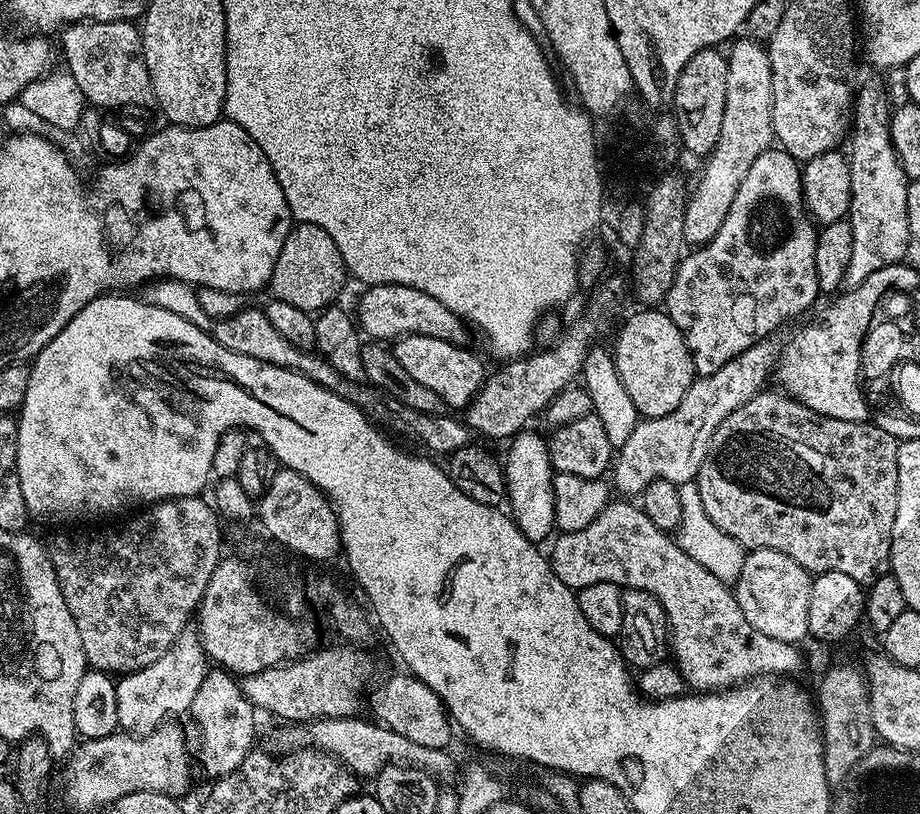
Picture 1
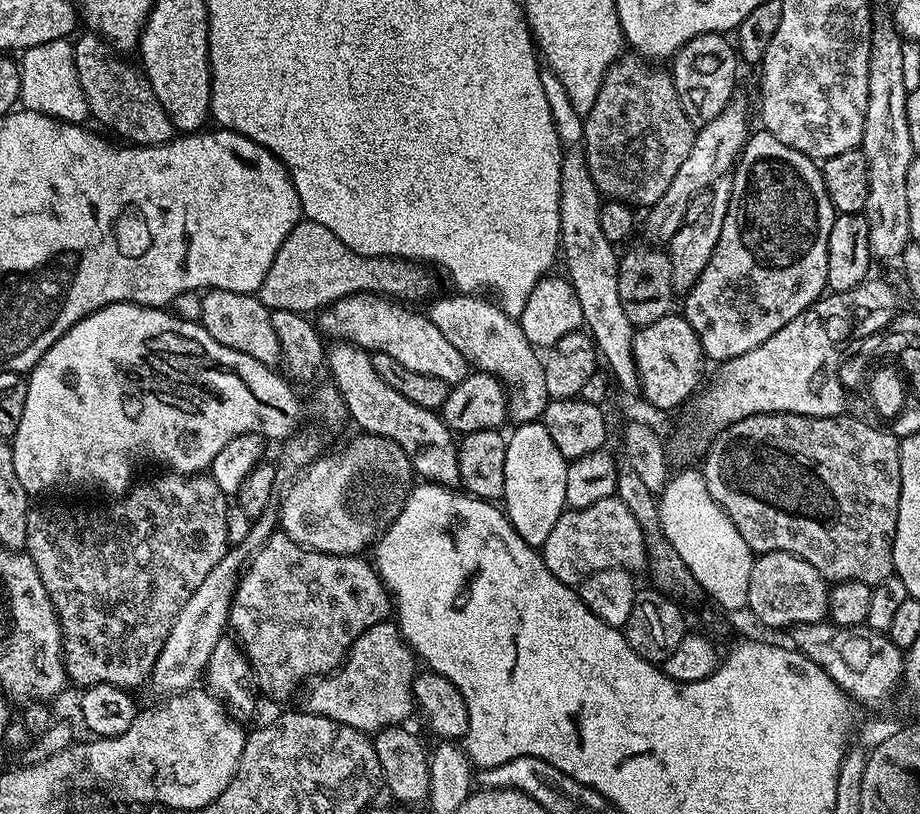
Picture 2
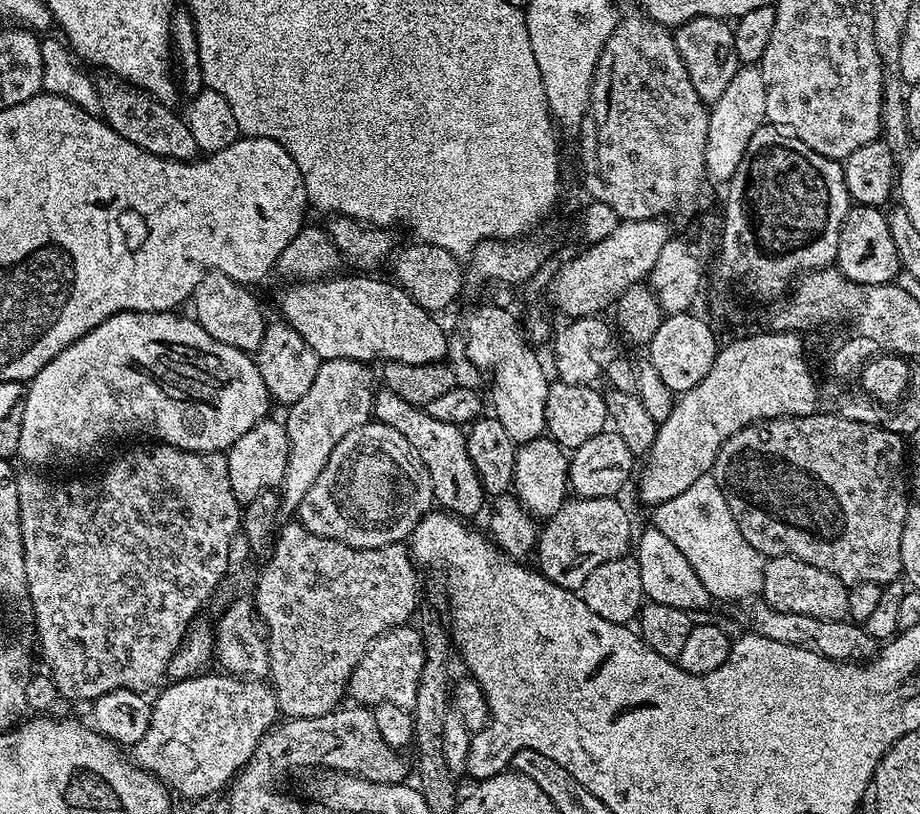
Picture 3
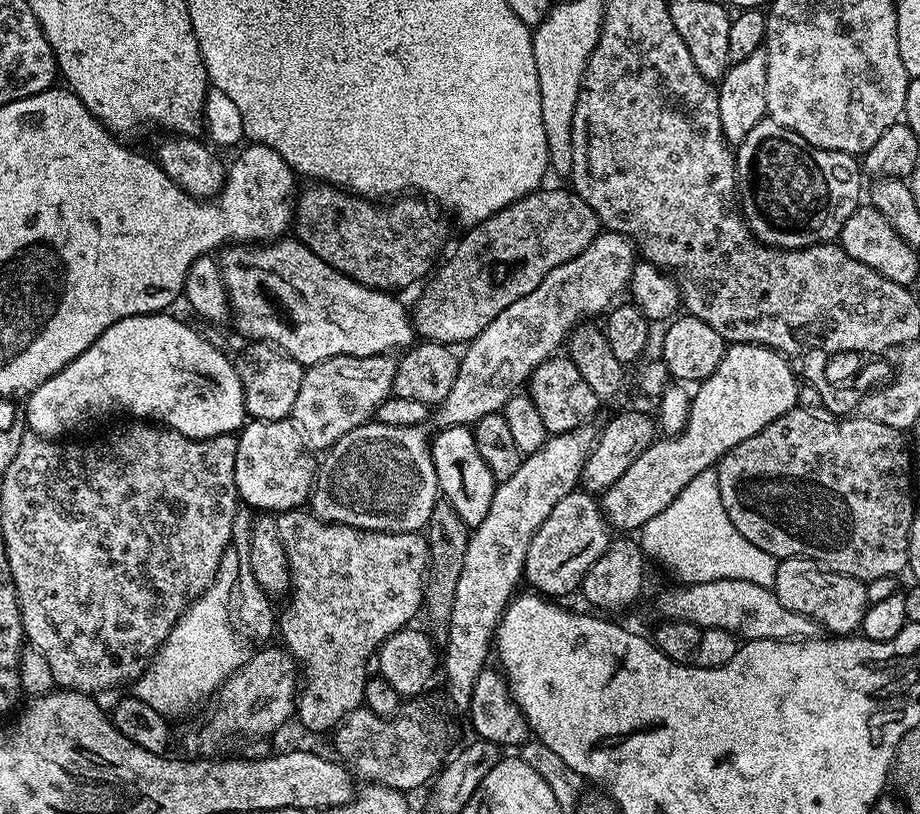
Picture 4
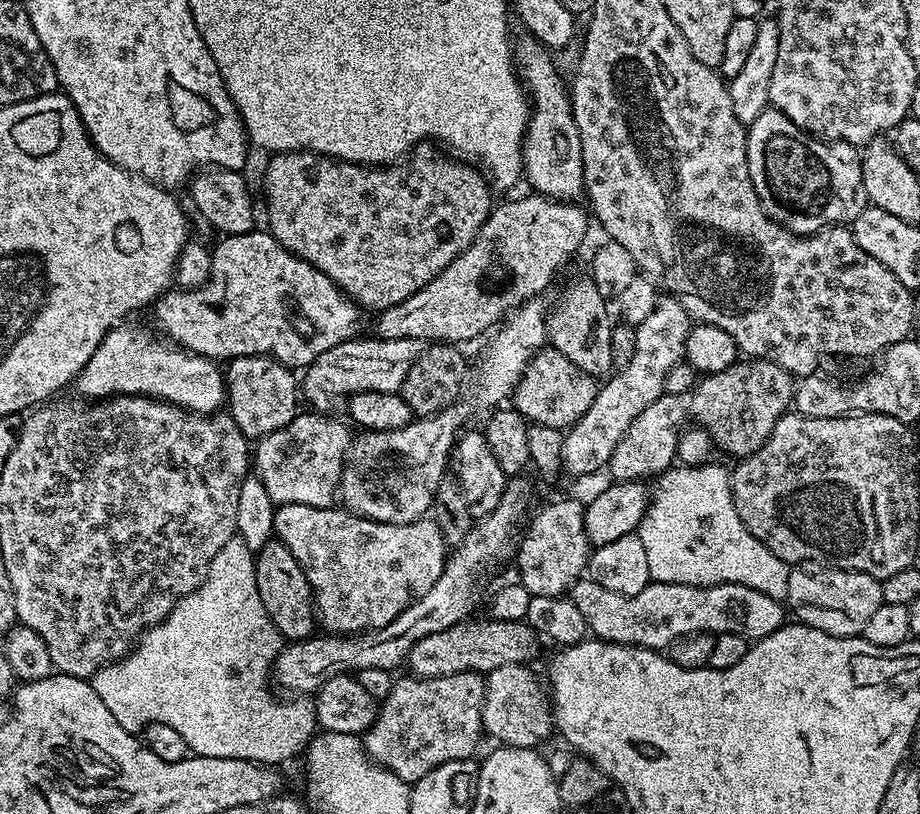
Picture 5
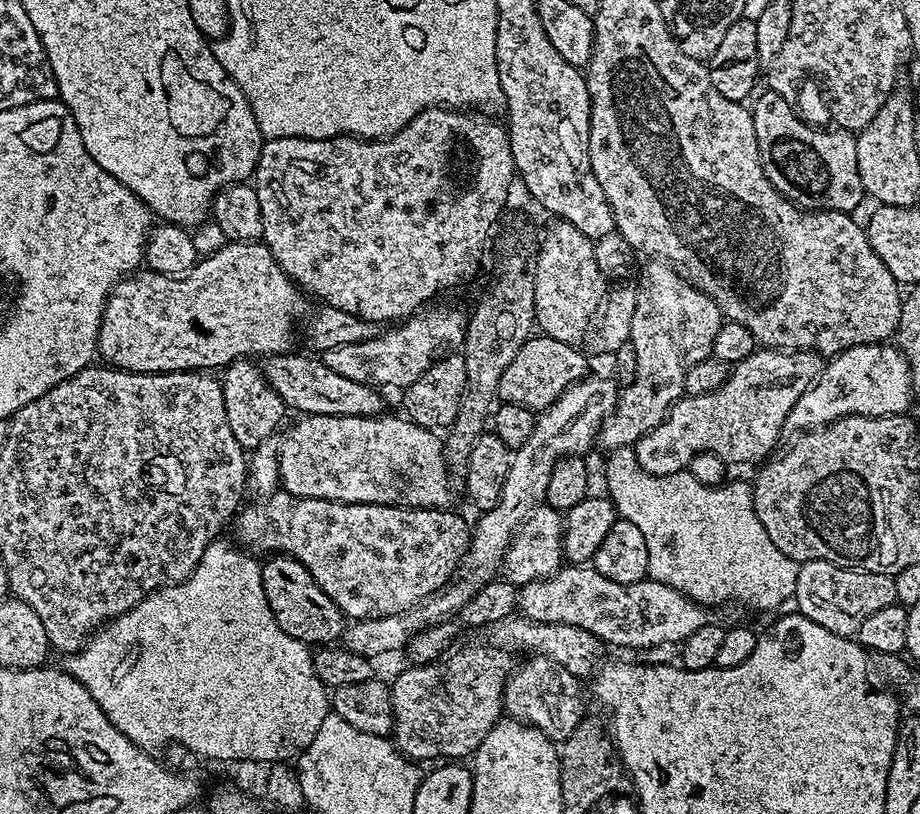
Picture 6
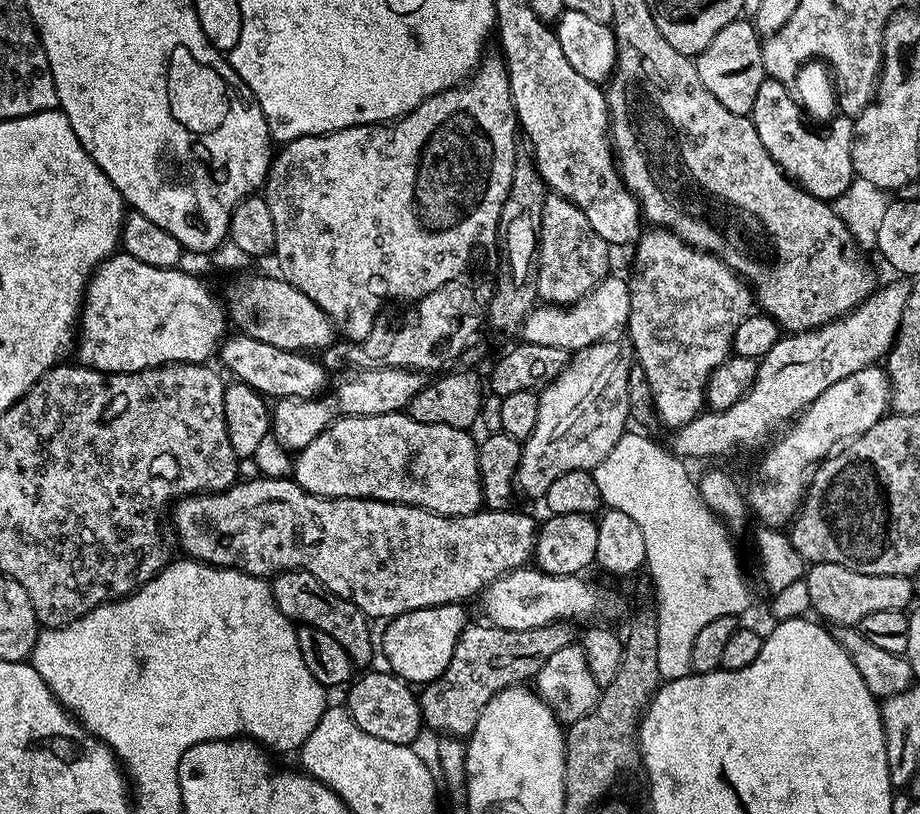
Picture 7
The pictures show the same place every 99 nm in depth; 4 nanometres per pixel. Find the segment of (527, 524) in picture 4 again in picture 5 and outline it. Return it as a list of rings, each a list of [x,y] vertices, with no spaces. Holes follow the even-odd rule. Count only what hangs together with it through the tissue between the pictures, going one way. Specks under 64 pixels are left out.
[[[657,299],[654,310],[650,310],[644,321],[635,325],[636,341],[630,364],[620,371],[613,371],[599,385],[594,402],[590,402],[590,410],[586,410],[584,417],[564,432],[560,454],[565,473],[588,476],[607,465],[632,420],[638,418],[638,414],[642,414],[650,402],[665,395],[667,375],[674,365],[684,360],[684,343],[689,327],[688,311],[679,299]]]

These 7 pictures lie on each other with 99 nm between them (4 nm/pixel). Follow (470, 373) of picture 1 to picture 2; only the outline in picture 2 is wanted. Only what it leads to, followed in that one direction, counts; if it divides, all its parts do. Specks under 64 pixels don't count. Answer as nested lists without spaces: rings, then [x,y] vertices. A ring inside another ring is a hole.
[[[354,295],[342,298],[330,310],[319,313],[318,327],[325,337],[333,341],[349,340],[368,352],[390,354],[394,362],[402,362],[406,370],[418,370],[418,374],[430,374],[430,378],[442,378],[442,382],[454,385],[462,382],[470,371],[470,365],[462,354],[434,326],[421,311],[411,312],[403,303],[393,302],[383,295]]]

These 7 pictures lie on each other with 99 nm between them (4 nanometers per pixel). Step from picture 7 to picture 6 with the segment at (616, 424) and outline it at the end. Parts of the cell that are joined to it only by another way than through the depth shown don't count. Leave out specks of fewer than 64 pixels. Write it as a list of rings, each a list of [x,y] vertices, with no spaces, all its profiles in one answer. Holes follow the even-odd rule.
[[[585,378],[577,382],[577,384],[572,384],[552,405],[539,413],[530,438],[526,438],[524,445],[512,452],[510,470],[506,474],[506,482],[502,482],[502,494],[498,498],[496,505],[488,512],[483,513],[479,517],[481,520],[474,524],[471,529],[468,537],[468,549],[464,551],[464,557],[460,560],[458,578],[449,580],[443,590],[432,592],[426,598],[422,598],[422,602],[418,602],[405,612],[372,614],[367,618],[353,619],[356,621],[353,624],[351,621],[344,629],[342,637],[343,647],[349,648],[354,654],[369,658],[384,656],[387,652],[398,651],[399,648],[400,651],[407,649],[409,640],[417,632],[421,632],[423,628],[430,628],[433,624],[443,624],[451,621],[462,610],[462,606],[466,606],[466,602],[470,602],[474,598],[474,594],[478,594],[478,590],[482,590],[482,586],[486,586],[492,580],[497,579],[500,565],[504,563],[504,555],[514,538],[514,534],[524,525],[524,521],[531,516],[535,508],[541,507],[545,503],[546,486],[550,486],[550,474],[554,470],[554,466],[563,456],[578,456],[587,453],[587,448],[591,444],[595,445],[597,443],[600,428],[603,426],[606,417],[611,414],[612,407],[616,404],[618,395],[616,381],[612,378],[607,378],[607,380],[592,379]]]

